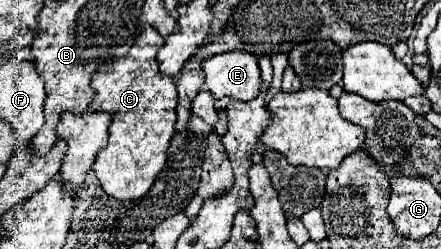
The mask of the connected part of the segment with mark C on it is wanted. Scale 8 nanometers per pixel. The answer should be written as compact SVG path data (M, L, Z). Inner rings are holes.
M146 26L140 38L134 42L130 52L122 60L114 60L100 68L94 74L92 88L96 90L96 96L90 104L92 110L106 110L112 114L112 124L110 124L110 138L108 146L102 148L94 160L92 170L96 172L100 186L104 188L106 194L114 196L116 200L138 200L142 198L162 172L166 164L166 150L170 146L170 140L174 136L174 124L176 124L176 84L170 76L162 74L156 64L156 54L160 46L164 44L164 38L152 28Z

